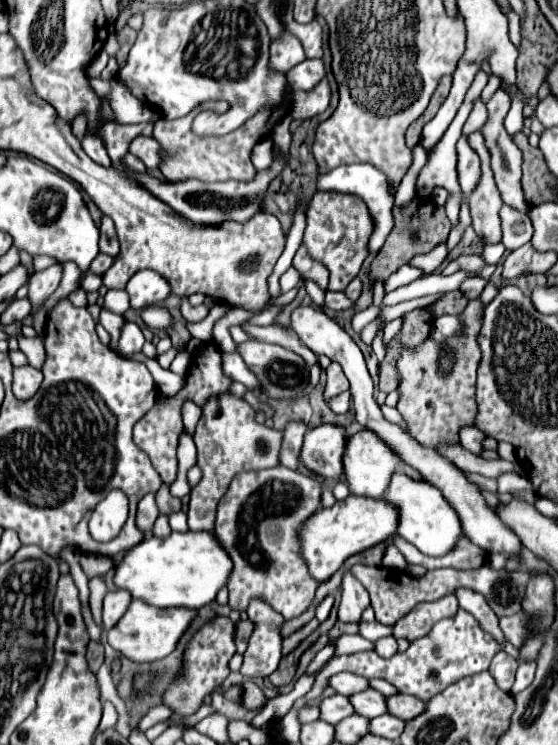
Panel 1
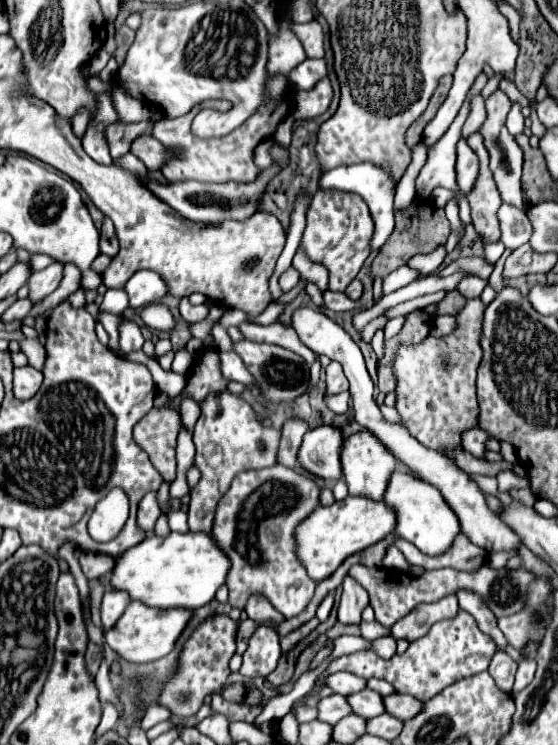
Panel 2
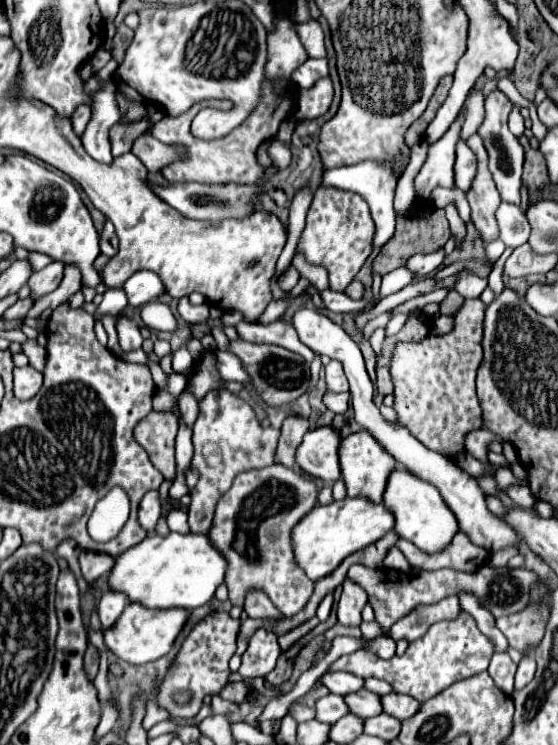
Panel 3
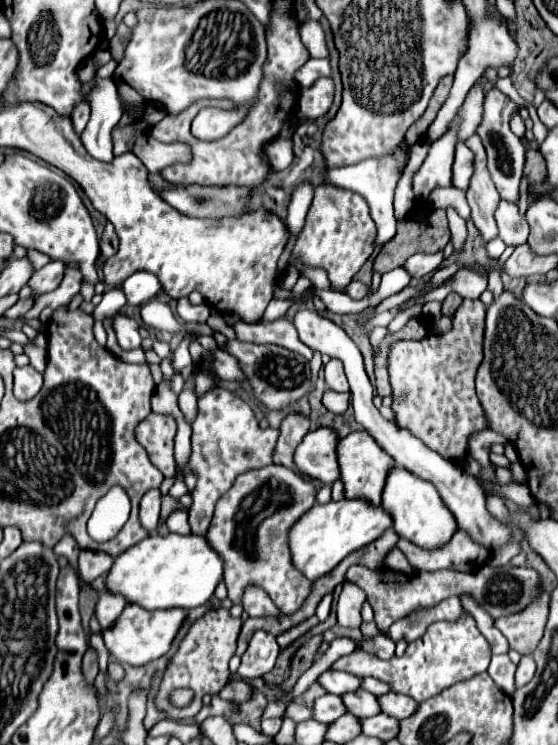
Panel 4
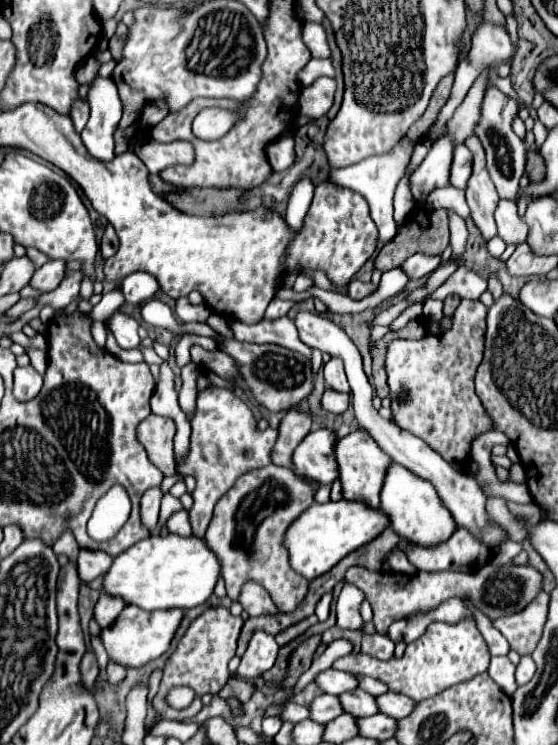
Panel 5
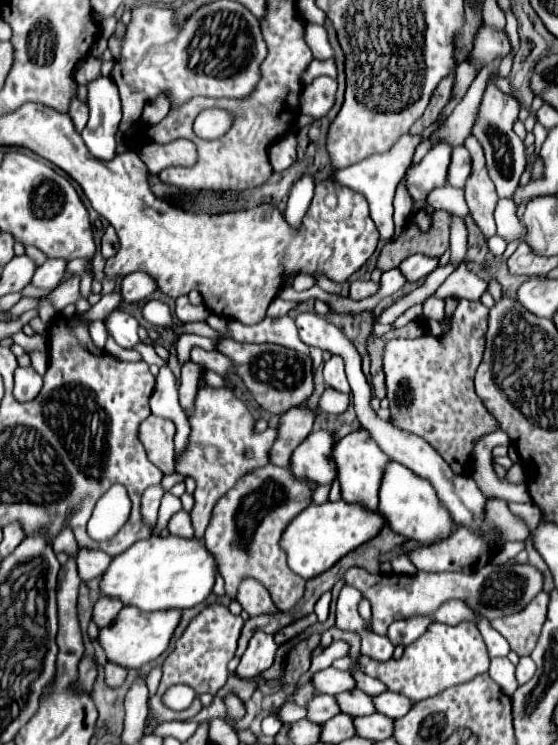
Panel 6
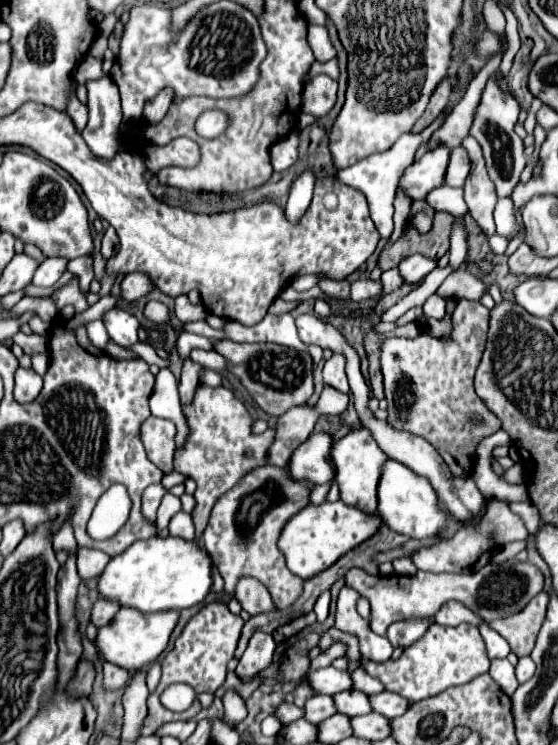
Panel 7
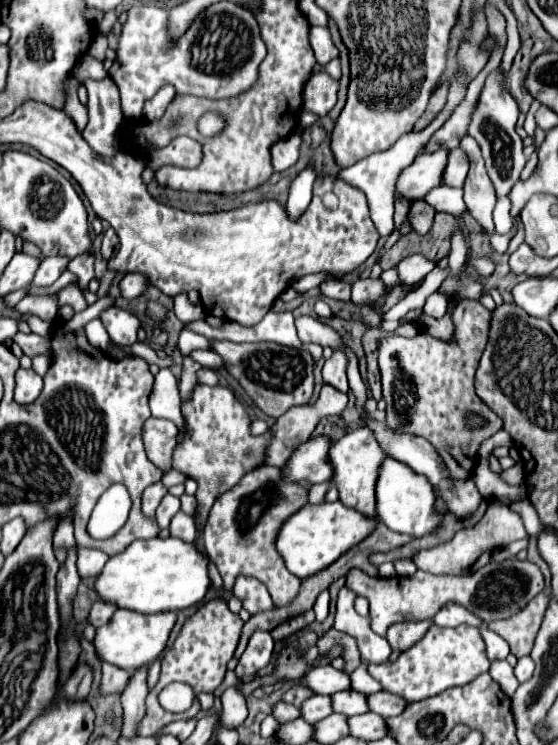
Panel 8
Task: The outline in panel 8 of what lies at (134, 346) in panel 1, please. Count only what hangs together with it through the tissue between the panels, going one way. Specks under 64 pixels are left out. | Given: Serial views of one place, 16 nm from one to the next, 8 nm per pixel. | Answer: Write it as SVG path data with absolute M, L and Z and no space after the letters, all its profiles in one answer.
M110 306L100 314L100 320L116 344L130 346L130 344L138 342L136 332L140 328L140 320L134 314L126 312L118 306Z

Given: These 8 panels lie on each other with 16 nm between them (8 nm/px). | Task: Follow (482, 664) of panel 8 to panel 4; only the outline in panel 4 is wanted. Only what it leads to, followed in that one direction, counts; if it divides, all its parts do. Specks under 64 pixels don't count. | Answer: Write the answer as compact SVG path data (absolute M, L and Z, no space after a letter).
M462 616L456 624L448 622L434 622L428 626L428 632L420 638L408 644L402 658L390 658L380 660L372 654L366 654L362 650L342 656L332 664L332 670L346 670L354 676L372 676L382 682L386 682L392 692L406 694L414 698L416 702L428 700L442 690L450 688L452 684L458 684L462 680L468 680L476 674L482 674L488 670L490 664L490 646L486 638L476 628L476 622L472 616Z

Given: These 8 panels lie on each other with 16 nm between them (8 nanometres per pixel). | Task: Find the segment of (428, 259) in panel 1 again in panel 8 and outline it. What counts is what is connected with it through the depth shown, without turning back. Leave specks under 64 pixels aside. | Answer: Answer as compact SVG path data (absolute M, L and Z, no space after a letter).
M414 254L414 256L404 258L404 260L398 264L396 270L398 270L400 284L416 284L416 282L422 280L432 268L434 268L434 262L426 260L426 258L420 256L420 254Z

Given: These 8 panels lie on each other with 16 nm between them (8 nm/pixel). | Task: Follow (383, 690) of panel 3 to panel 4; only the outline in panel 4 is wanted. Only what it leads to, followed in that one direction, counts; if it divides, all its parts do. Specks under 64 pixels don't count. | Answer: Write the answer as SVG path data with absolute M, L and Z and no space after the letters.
M370 677L362 678L362 686L366 688L366 692L372 692L376 696L380 696L380 694L384 694L384 692L390 690L388 684Z

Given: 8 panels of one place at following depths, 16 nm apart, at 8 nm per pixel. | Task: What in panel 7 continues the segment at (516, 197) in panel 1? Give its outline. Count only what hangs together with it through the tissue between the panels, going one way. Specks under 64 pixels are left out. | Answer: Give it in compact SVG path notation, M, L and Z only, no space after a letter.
M494 72L488 76L480 104L474 112L474 120L470 126L470 136L474 136L478 140L478 144L482 146L484 152L484 160L486 160L486 170L490 180L496 186L496 194L498 196L510 196L510 192L514 190L514 186L520 180L520 174L526 166L526 156L524 156L524 144L522 138L514 132L514 124L518 120L520 114L520 106L518 102L500 88L502 76L500 72Z

